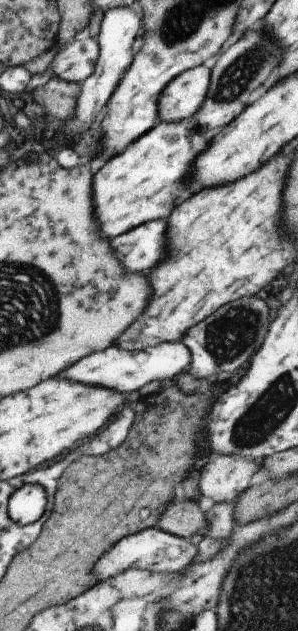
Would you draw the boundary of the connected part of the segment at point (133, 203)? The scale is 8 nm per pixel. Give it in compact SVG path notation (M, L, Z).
M193 119L160 122L128 149L98 166L93 181L93 202L95 216L101 224L101 237L113 240L143 223L168 219L186 189L184 179L209 143Z

